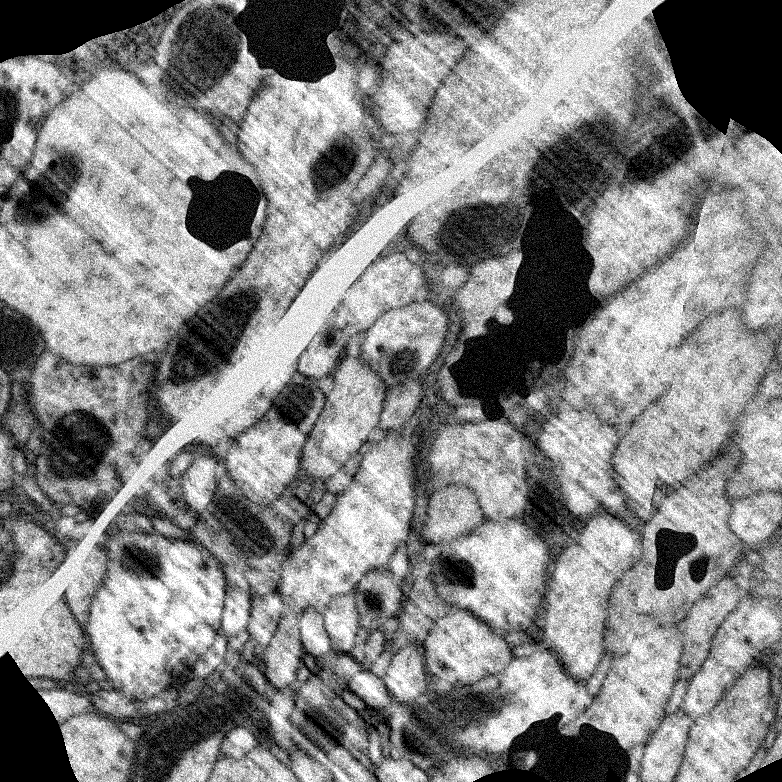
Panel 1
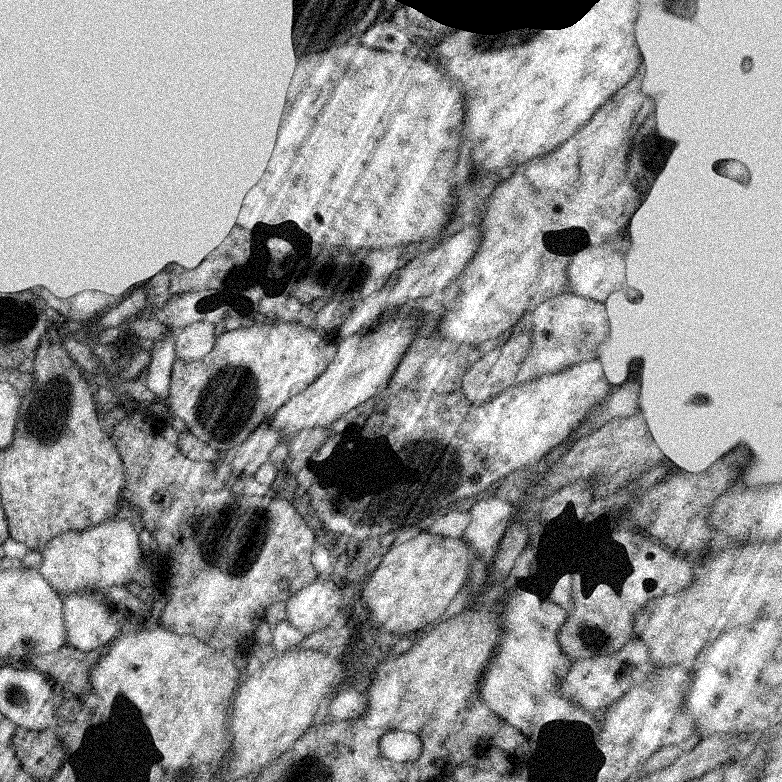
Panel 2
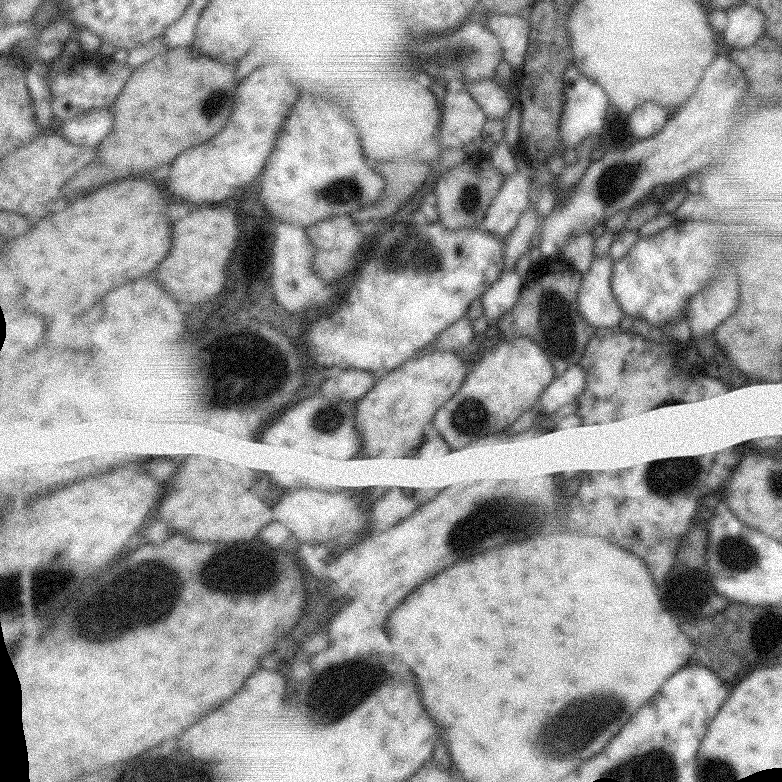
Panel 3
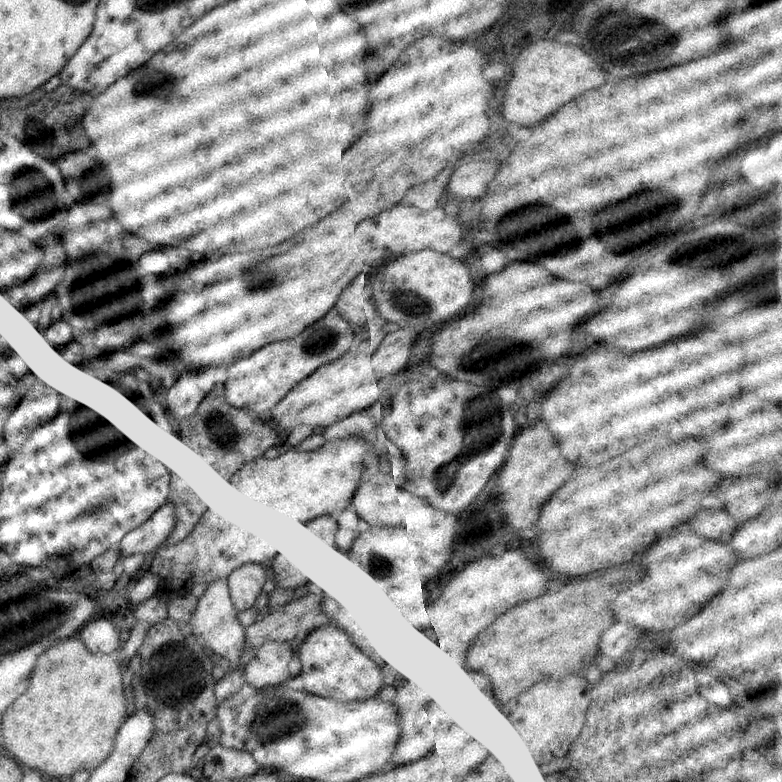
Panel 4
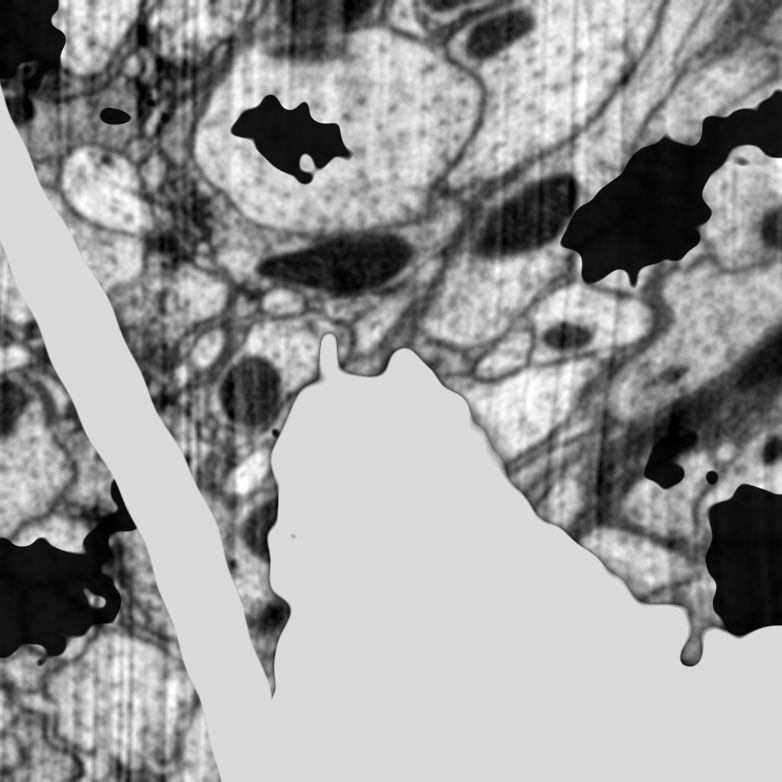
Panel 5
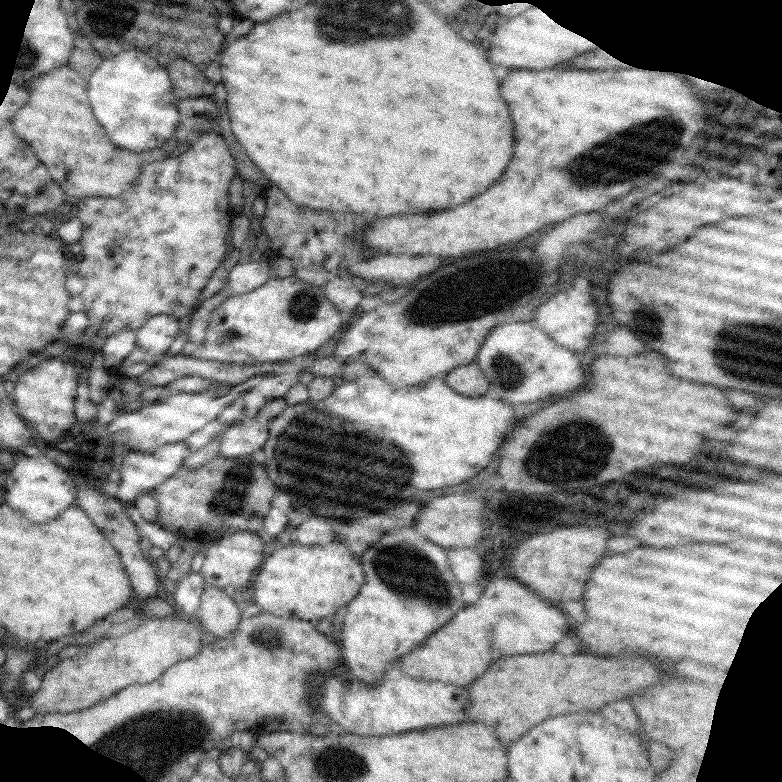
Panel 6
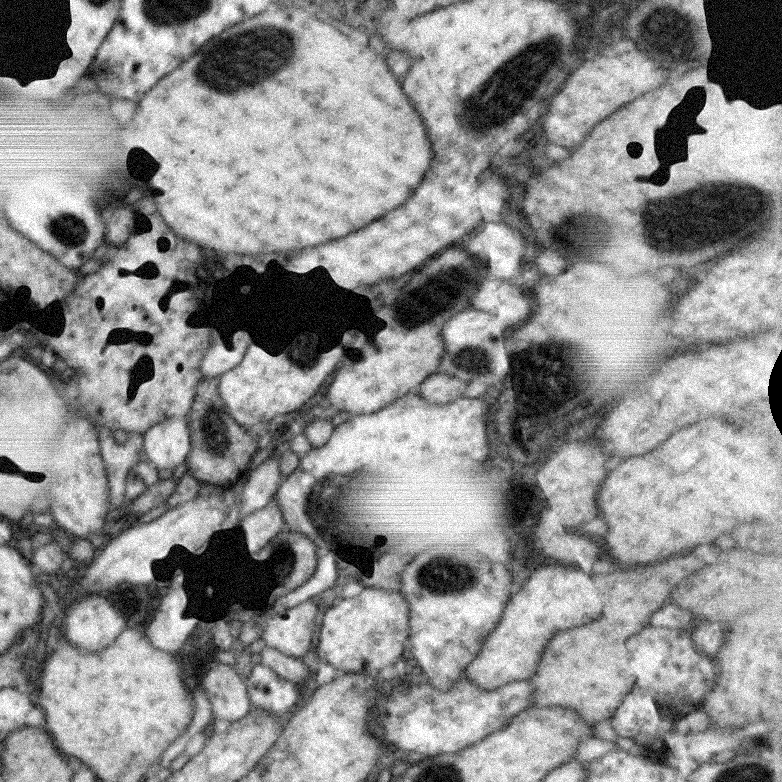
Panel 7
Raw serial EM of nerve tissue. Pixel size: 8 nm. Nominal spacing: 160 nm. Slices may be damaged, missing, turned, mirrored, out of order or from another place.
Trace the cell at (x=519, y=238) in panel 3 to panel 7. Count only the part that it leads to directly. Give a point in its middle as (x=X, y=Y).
(x=259, y=489)

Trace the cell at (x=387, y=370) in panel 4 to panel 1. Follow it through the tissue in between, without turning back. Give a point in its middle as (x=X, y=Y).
(x=402, y=402)

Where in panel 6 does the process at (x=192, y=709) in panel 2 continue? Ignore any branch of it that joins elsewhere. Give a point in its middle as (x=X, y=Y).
(x=39, y=582)

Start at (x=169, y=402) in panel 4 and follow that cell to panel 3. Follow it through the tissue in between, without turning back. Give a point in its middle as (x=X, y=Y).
(x=563, y=390)

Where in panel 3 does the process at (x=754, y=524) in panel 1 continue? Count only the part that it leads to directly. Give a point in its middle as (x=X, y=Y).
(x=87, y=128)

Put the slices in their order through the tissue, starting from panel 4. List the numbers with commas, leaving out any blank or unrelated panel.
4, 1, 3, 7, 6, 5, 2

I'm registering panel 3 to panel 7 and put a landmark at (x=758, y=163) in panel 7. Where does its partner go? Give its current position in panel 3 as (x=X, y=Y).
(x=54, y=670)

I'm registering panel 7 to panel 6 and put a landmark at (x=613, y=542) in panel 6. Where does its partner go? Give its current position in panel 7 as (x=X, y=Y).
(x=634, y=449)

